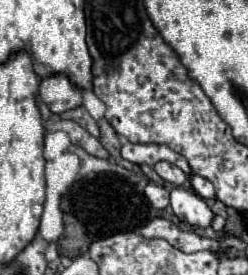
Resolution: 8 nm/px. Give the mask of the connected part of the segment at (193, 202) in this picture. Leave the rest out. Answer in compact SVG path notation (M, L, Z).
M175 187L171 191L171 207L181 221L187 221L193 227L209 227L215 219L215 213L205 199L201 199L195 191L185 191L183 187Z

